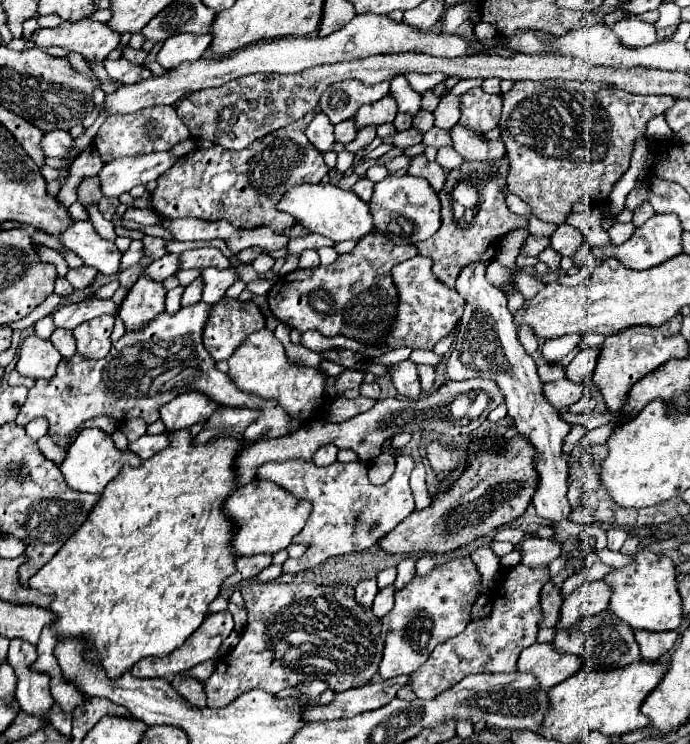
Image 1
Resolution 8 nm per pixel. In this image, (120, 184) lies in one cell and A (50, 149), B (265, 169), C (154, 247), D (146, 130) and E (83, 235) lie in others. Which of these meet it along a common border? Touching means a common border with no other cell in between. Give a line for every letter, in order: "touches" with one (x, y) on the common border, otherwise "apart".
A: apart
B: touches (168, 169)
C: apart
D: touches (136, 155)
E: apart

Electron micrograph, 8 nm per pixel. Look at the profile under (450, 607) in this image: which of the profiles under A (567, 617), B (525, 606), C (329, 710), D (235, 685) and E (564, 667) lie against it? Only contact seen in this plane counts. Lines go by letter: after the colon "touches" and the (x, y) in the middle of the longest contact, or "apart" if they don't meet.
A: apart
B: touches (439, 644)
C: touches (397, 676)
D: touches (383, 644)
E: apart

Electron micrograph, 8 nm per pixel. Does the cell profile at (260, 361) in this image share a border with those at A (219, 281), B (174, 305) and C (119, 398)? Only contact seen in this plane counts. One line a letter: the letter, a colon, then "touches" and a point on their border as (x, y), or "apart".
A: apart
B: apart
C: touches (265, 398)

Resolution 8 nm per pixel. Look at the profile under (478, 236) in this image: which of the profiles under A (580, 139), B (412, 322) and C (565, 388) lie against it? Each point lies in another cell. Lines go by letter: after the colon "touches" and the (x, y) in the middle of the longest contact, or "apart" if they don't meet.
A: touches (509, 171)
B: touches (433, 272)
C: apart

